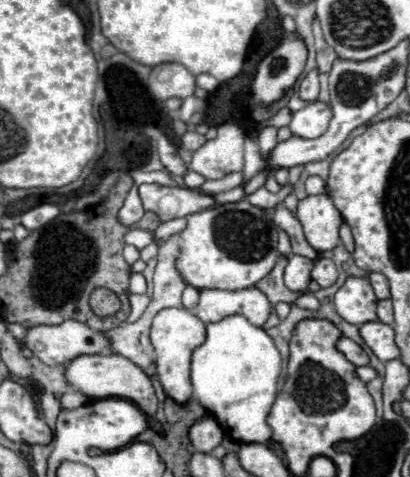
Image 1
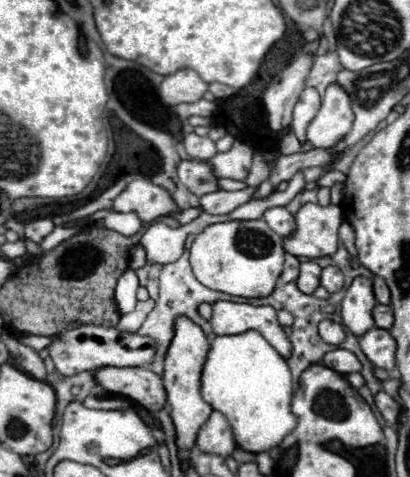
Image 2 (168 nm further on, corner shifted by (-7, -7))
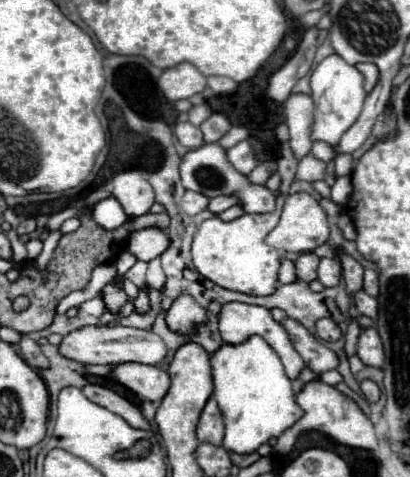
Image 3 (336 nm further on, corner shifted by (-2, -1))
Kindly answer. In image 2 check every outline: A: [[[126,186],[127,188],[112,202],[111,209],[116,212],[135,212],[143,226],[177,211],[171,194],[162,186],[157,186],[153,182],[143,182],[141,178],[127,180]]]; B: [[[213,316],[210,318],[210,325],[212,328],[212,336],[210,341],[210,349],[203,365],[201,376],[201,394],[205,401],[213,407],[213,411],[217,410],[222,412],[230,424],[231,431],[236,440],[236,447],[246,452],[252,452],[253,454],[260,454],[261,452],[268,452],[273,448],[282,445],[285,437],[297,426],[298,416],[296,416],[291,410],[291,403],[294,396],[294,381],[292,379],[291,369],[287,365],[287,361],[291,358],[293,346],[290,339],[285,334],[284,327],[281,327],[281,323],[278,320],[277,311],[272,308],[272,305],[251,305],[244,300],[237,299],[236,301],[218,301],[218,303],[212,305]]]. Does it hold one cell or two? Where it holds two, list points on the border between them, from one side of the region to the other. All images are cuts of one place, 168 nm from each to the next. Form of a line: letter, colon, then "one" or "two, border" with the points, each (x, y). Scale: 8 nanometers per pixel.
A: one
B: two, border (212, 336), (214, 334), (238, 334), (254, 329), (287, 360)

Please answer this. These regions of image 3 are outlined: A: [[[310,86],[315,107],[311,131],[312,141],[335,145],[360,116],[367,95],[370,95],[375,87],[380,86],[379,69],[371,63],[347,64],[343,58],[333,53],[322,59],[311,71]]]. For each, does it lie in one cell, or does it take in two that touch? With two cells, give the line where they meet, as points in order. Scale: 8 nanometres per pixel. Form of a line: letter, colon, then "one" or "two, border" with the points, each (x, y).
A: two, border (355, 65), (364, 79), (364, 91), (367, 94)

